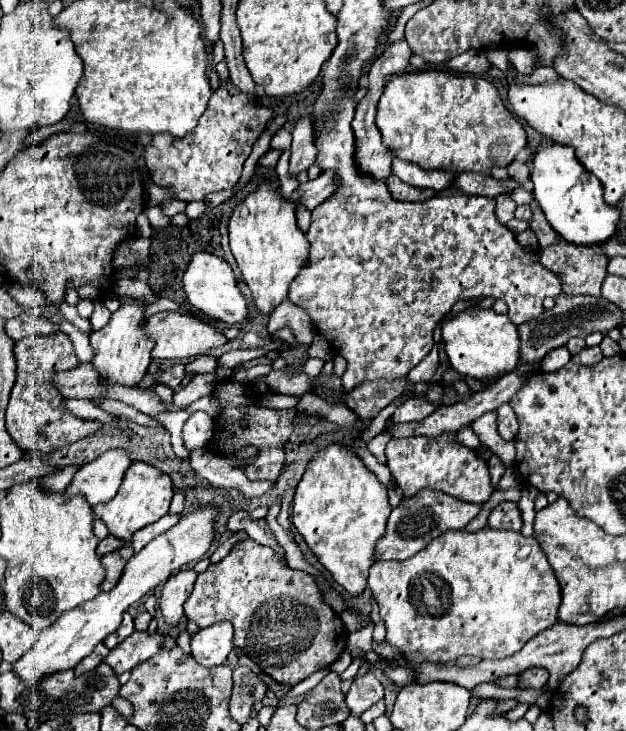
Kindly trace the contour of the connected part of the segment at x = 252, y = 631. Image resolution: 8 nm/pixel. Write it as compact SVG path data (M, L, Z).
M242 539L232 547L228 557L198 575L184 611L186 619L194 621L200 629L224 619L230 621L234 625L234 645L240 647L264 673L284 685L296 685L314 671L332 665L344 651L348 639L342 619L322 601L314 577L284 565L272 547L258 545L252 539Z

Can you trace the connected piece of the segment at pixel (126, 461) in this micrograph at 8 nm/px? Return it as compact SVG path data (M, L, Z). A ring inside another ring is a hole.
M108 449L92 463L80 467L72 483L68 485L68 491L72 491L72 495L82 493L92 507L96 503L104 503L106 499L112 499L120 489L124 471L128 471L130 463L132 461L128 457L128 451Z

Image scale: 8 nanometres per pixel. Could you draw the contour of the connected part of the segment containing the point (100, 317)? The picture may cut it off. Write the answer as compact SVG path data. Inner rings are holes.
M98 299L98 301L96 301L96 309L94 309L92 317L90 317L92 331L100 331L102 327L106 327L108 321L110 321L110 317L112 317L112 313L110 313L110 311L104 307L104 303Z

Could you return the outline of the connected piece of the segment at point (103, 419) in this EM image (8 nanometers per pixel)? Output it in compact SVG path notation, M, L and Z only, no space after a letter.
M66 397L62 405L66 407L68 413L72 411L72 415L82 417L82 419L90 419L90 421L98 421L98 423L108 423L117 419L116 415L98 409L96 405L92 405L92 403L86 401L86 399L68 399L68 397Z

